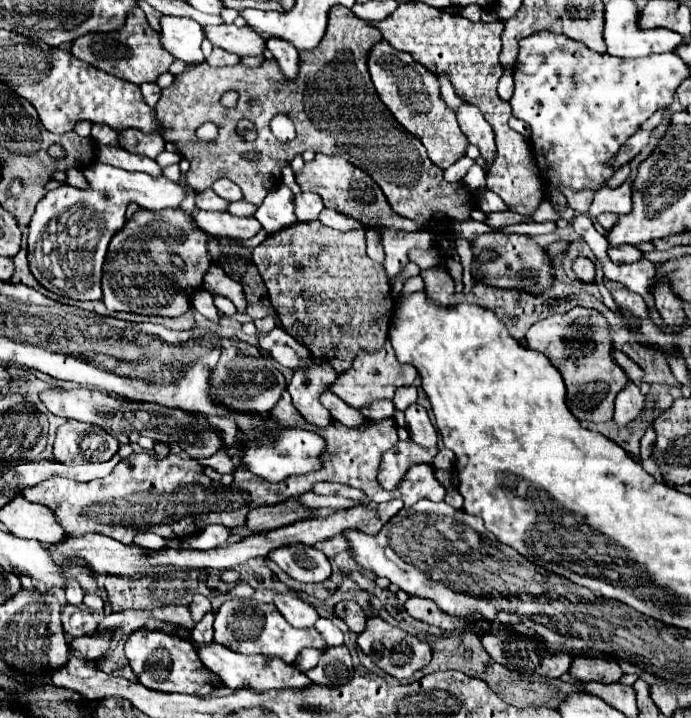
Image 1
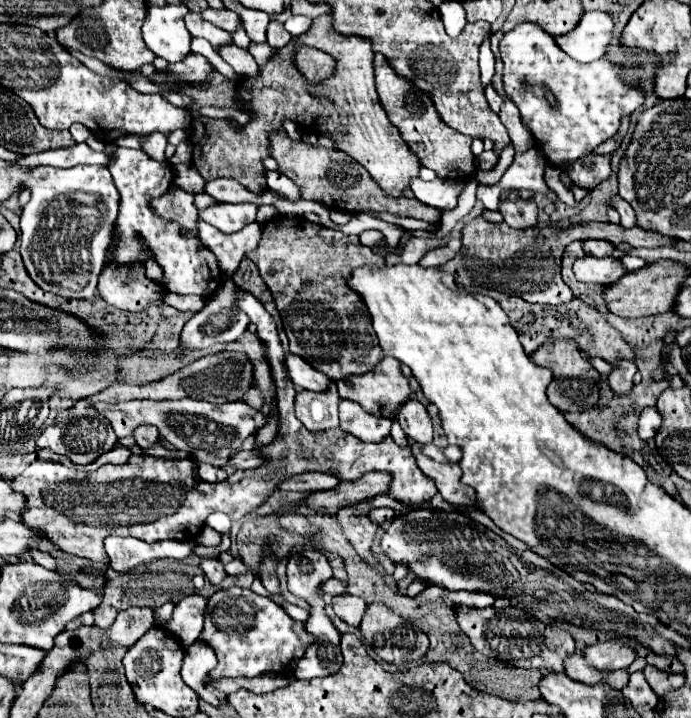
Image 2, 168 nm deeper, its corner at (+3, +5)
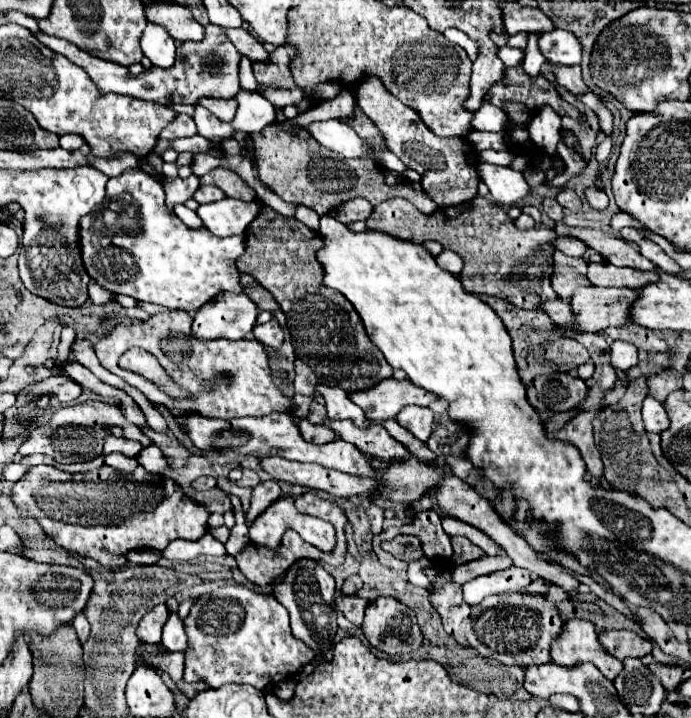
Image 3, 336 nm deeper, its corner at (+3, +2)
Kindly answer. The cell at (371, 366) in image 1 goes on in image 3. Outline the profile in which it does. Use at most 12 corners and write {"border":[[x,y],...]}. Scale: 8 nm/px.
{"border":[[387,378],[351,400],[371,422],[395,418],[403,406],[429,406],[437,396]]}

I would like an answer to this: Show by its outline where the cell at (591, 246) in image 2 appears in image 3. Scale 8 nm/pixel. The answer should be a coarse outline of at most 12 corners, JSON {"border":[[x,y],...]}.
{"border":[[569,236],[555,240],[555,250],[581,256],[587,250],[581,240]]}

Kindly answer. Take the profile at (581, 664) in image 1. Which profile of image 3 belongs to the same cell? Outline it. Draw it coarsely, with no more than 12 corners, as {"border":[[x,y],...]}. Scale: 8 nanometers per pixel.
{"border":[[605,630],[599,642],[619,660],[653,648],[631,630]]}

